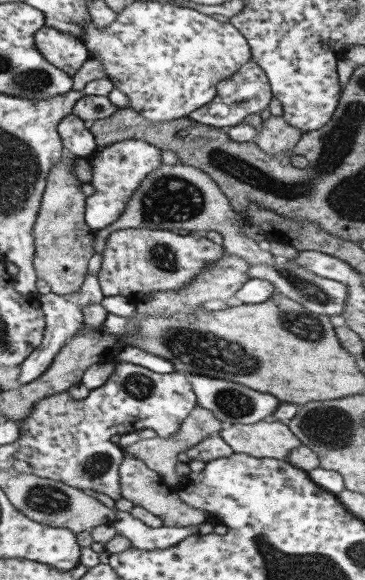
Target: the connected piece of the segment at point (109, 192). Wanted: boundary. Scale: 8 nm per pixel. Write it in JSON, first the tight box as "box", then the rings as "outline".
{"box":[83,139,160,230],"outline":[[[126,139],[94,149],[87,157],[92,170],[92,179],[88,183],[94,188],[94,193],[84,199],[83,216],[90,230],[101,230],[122,214],[130,194],[134,194],[134,188],[140,186],[140,180],[144,180],[150,170],[156,170],[160,166],[160,154],[158,147],[144,142],[143,139]]]}

